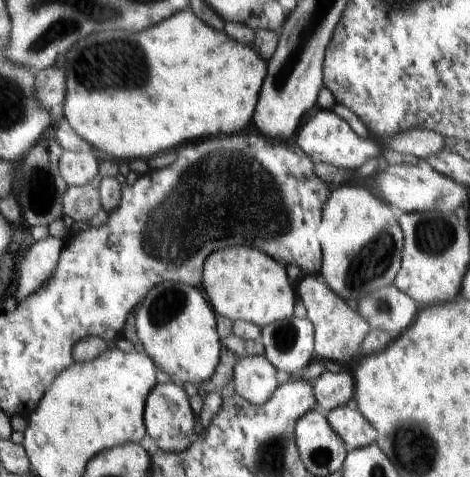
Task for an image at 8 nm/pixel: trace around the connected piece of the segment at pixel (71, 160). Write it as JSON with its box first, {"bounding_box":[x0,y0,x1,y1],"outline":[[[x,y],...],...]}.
{"bounding_box":[60,151,99,186],"outline":[[[63,151],[60,157],[61,176],[68,186],[83,186],[94,179],[99,164],[91,153]]]}

